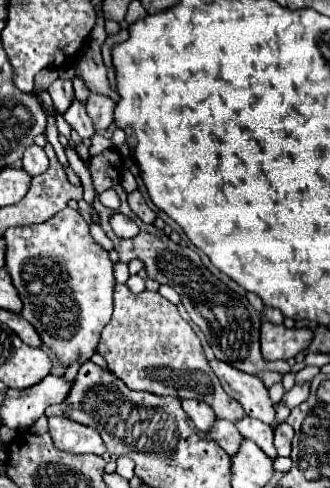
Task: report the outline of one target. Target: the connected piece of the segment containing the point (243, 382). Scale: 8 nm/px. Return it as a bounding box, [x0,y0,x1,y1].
[210,359,280,427]

